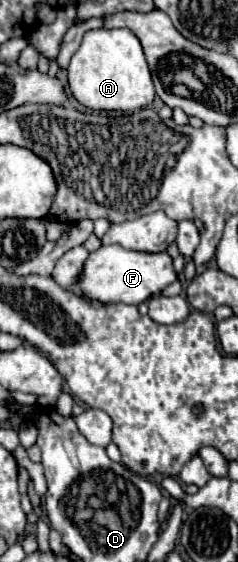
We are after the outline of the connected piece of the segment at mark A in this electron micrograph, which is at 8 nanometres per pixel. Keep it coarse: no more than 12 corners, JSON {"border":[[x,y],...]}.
{"border":[[129,29],[87,31],[67,71],[89,111],[153,103]]}

